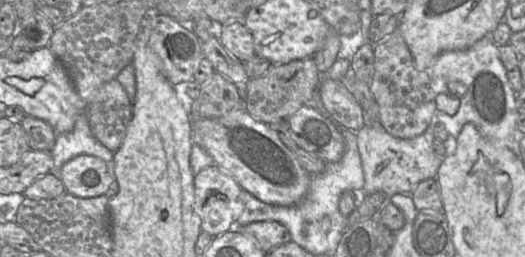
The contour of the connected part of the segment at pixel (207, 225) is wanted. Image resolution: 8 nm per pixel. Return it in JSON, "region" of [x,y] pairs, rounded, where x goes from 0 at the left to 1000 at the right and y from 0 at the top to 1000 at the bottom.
{"region":[[[400,646],[370,685],[370,821],[383,860],[383,891],[406,926],[448,883],[465,817],[457,770],[461,732],[415,646]]]}

